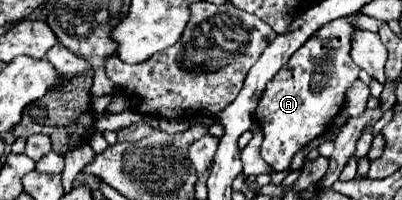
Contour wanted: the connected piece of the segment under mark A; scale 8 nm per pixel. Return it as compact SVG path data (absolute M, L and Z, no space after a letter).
M339 17L337 21L323 25L293 53L293 57L265 87L255 111L255 119L263 129L261 157L275 171L289 169L293 155L309 141L323 135L341 113L345 91L357 81L361 71L361 67L351 59L355 31L357 27L349 21L349 17Z

